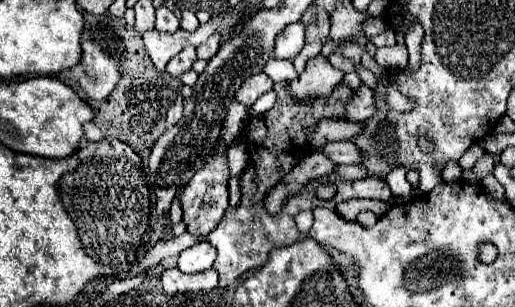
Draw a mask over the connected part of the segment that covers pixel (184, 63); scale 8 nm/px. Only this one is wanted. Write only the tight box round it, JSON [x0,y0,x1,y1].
[166,45,196,77]

